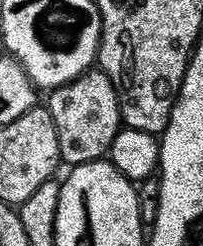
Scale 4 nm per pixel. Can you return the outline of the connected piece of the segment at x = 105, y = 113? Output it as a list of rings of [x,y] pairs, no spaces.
[[[90,69],[75,77],[75,81],[67,81],[67,85],[52,88],[48,95],[51,121],[55,121],[55,133],[59,133],[61,163],[76,165],[102,158],[108,152],[115,133],[123,126],[117,90],[107,73],[100,69]]]

